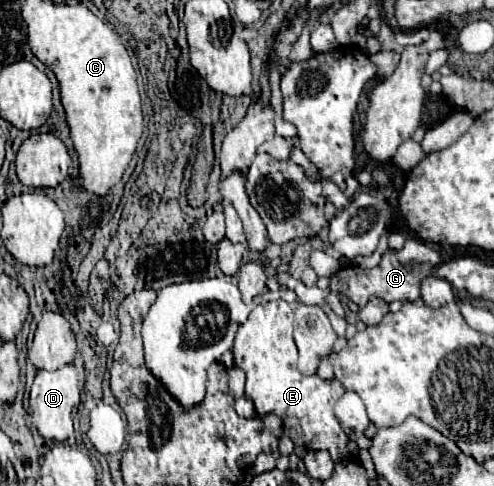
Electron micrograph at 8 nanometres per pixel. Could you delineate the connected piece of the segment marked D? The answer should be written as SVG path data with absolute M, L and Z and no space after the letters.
M65 365L57 371L37 371L35 381L31 385L29 413L31 413L31 423L45 439L63 443L69 437L73 437L73 409L79 407L81 389L83 385L73 365Z

